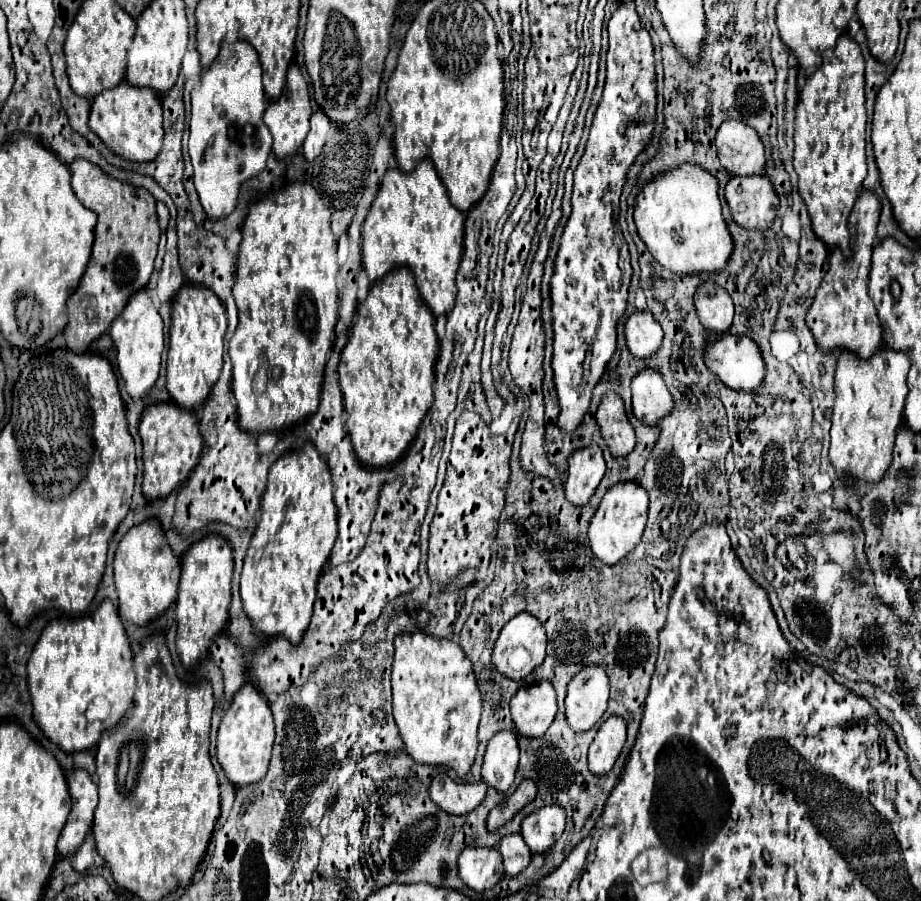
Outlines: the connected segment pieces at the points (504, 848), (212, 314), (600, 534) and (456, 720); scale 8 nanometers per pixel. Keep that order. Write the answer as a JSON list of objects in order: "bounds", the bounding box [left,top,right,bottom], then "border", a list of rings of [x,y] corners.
[{"bounds":[500,832,532,876],"border":[[[518,832],[508,834],[500,840],[500,854],[504,858],[504,870],[510,876],[524,870],[524,866],[528,866],[530,858],[532,858],[530,848],[524,844],[522,834],[518,834]]]},{"bounds":[168,284,226,410],"border":[[[186,284],[172,300],[172,326],[168,348],[168,382],[172,400],[184,410],[194,410],[206,402],[222,370],[222,340],[226,332],[226,310],[212,290]]]},{"bounds":[588,482,648,566],"border":[[[618,482],[614,484],[602,498],[596,514],[590,520],[588,538],[590,548],[596,558],[600,558],[604,564],[614,566],[620,562],[626,554],[632,552],[632,546],[640,542],[644,526],[648,520],[648,494],[638,482]]]},{"bounds":[392,630,482,778],"border":[[[424,630],[398,632],[394,638],[392,708],[406,752],[422,764],[442,764],[464,778],[478,746],[482,694],[470,658],[450,638],[434,638]]]}]

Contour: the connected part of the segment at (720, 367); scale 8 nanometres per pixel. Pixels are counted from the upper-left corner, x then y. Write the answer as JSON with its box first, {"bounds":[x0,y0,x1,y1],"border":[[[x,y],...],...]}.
{"bounds":[704,332,764,392],"border":[[[726,332],[720,338],[706,342],[704,344],[704,362],[706,362],[708,370],[714,372],[732,390],[752,392],[762,384],[762,378],[764,378],[764,360],[762,360],[760,348],[748,336],[732,336]]]}

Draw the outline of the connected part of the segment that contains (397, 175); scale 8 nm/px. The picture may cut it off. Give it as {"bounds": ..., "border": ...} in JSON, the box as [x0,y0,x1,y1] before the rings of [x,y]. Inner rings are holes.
{"bounds":[362,160,464,316],"border":[[[422,160],[412,172],[400,172],[398,168],[390,168],[380,184],[380,190],[372,202],[372,208],[362,224],[362,264],[370,282],[376,282],[388,274],[392,268],[406,266],[420,290],[422,300],[430,308],[434,316],[448,314],[456,300],[456,270],[464,250],[464,214],[450,204],[450,198],[440,182],[432,162]]]}

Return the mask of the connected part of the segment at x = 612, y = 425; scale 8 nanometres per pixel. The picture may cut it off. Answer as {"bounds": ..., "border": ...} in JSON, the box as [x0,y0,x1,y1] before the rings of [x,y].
{"bounds":[596,390,636,456],"border":[[[610,390],[608,394],[602,396],[596,410],[596,420],[604,440],[610,446],[612,456],[626,456],[632,452],[636,444],[636,434],[632,424],[628,422],[620,394]]]}

